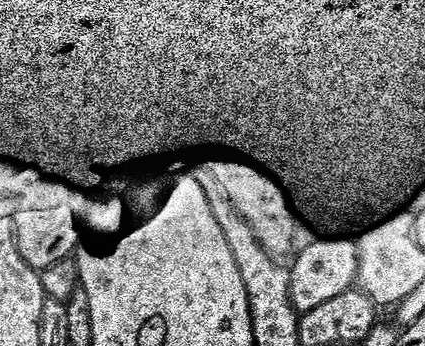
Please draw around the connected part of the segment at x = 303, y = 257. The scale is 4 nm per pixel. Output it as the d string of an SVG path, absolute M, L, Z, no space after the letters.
M322 239L319 243L314 243L303 251L301 248L297 252L293 260L294 267L289 268L289 273L292 305L299 316L312 313L320 309L320 305L328 305L330 301L336 301L355 290L360 269L358 248L357 242L348 243L344 239Z

